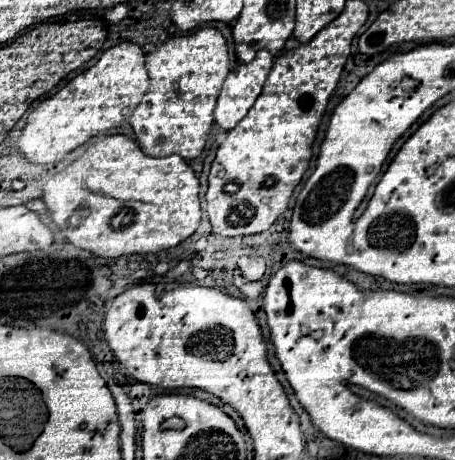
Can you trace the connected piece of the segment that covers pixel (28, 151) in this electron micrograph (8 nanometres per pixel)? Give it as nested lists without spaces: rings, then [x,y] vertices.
[[[125,41],[107,51],[101,59],[71,79],[55,95],[39,101],[27,117],[27,125],[17,141],[17,153],[31,163],[57,163],[93,135],[115,129],[129,121],[141,97],[149,89],[149,75],[139,45]]]

